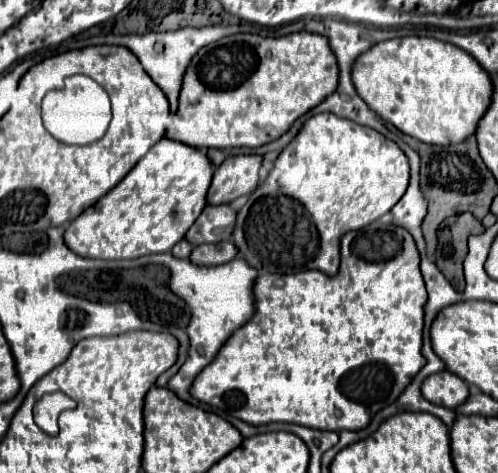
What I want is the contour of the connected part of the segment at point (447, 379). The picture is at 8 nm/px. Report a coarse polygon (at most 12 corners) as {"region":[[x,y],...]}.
{"region":[[450,371],[430,375],[422,395],[448,409],[470,397],[468,385]]}

